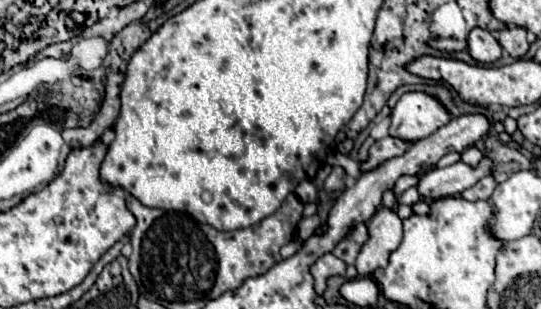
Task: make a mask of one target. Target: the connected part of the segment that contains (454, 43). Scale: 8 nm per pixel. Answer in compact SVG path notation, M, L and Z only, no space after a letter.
M437 38L435 42L431 42L431 46L443 50L443 52L459 52L459 50L465 50L467 48L467 42L463 40L455 40L455 38Z

